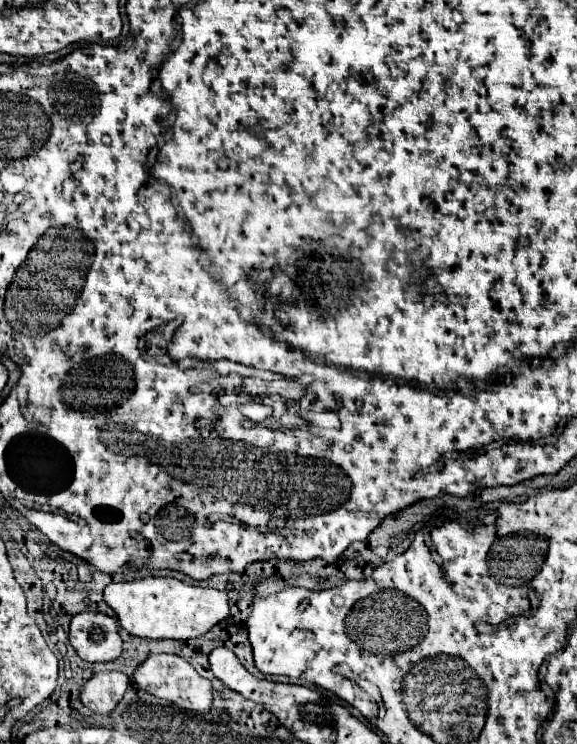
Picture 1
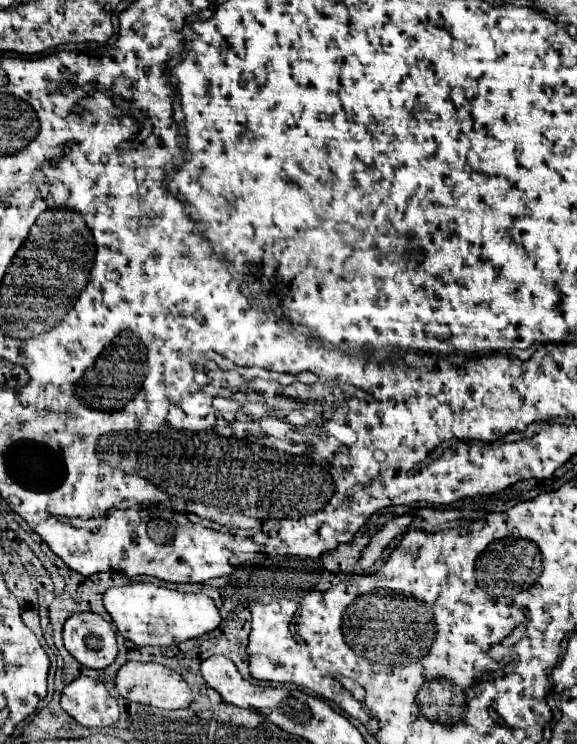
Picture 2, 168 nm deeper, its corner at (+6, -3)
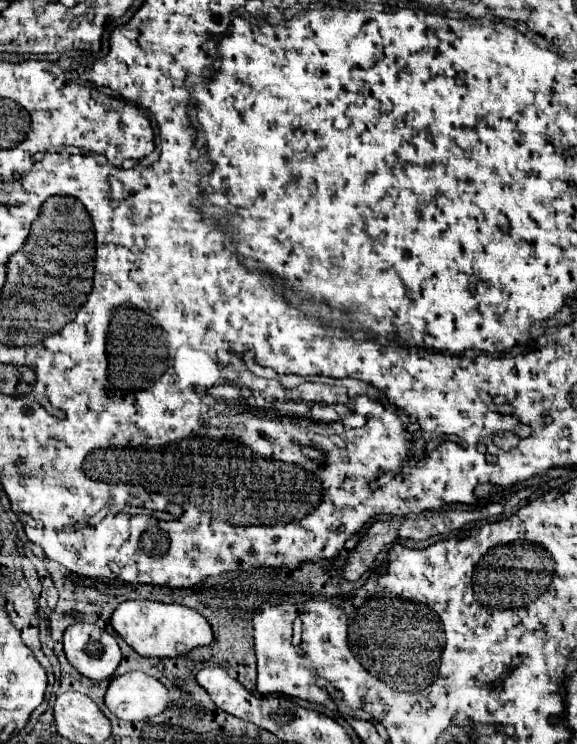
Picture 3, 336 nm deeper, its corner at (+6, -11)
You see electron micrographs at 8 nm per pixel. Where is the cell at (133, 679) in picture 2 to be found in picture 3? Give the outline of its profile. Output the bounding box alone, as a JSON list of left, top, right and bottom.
[104,672,170,722]

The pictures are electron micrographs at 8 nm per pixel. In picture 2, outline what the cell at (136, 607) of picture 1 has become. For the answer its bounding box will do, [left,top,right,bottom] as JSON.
[104,582,220,646]

